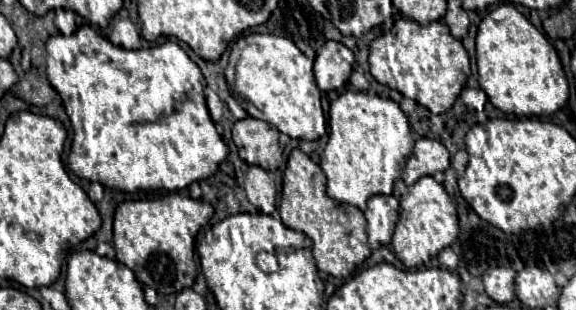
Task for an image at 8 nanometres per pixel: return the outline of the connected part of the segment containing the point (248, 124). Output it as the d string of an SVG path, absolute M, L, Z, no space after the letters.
M245 117L233 127L233 141L239 149L239 157L249 165L259 165L267 171L275 171L283 161L279 145L279 129L267 121Z

